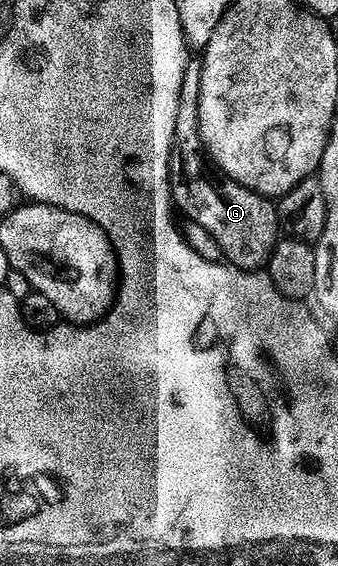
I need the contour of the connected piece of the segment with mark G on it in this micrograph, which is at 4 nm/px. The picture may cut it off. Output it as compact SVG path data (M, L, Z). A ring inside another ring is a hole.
M189 57L186 72L182 72L182 88L178 88L178 116L174 116L174 136L172 137L172 151L168 161L168 183L172 193L172 205L179 213L181 210L185 214L184 218L187 221L198 224L201 228L206 228L206 231L214 236L224 253L223 259L227 263L230 263L237 270L259 271L267 263L268 255L271 254L272 248L278 240L276 202L242 184L238 184L230 176L223 174L216 167L216 163L208 157L198 129L198 92L202 88L200 63L199 57Z

